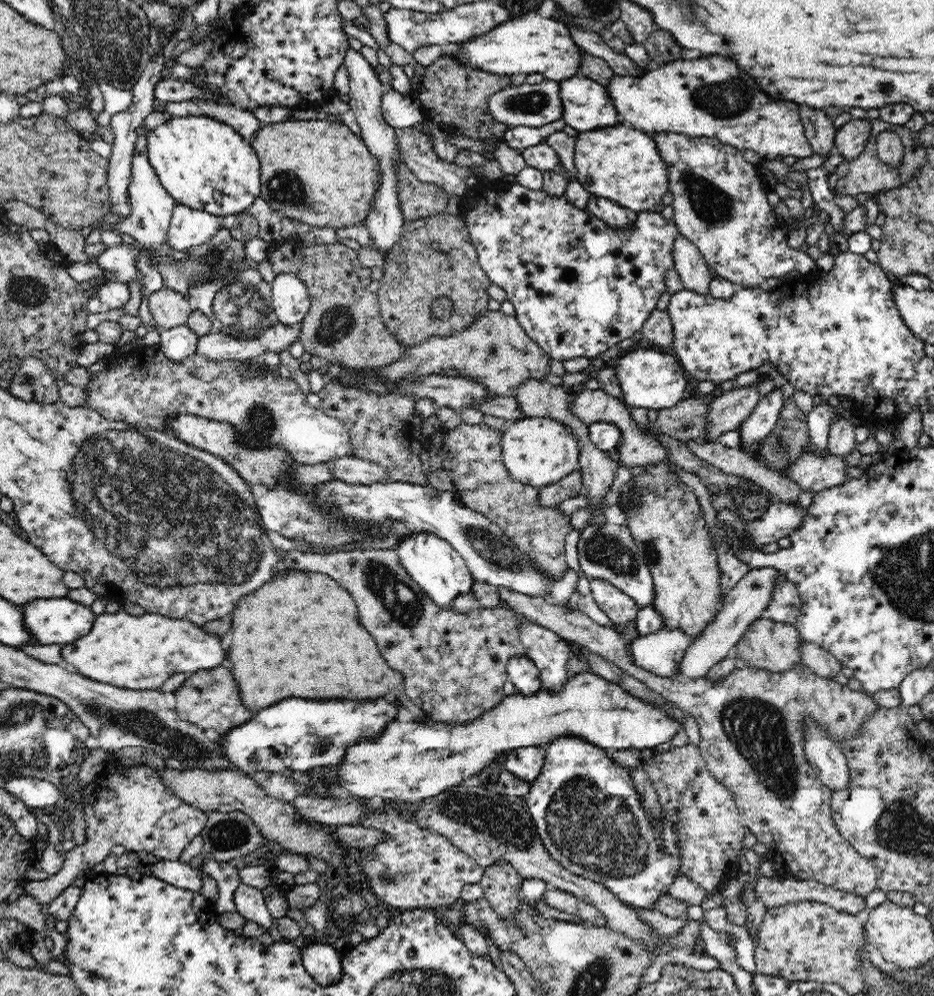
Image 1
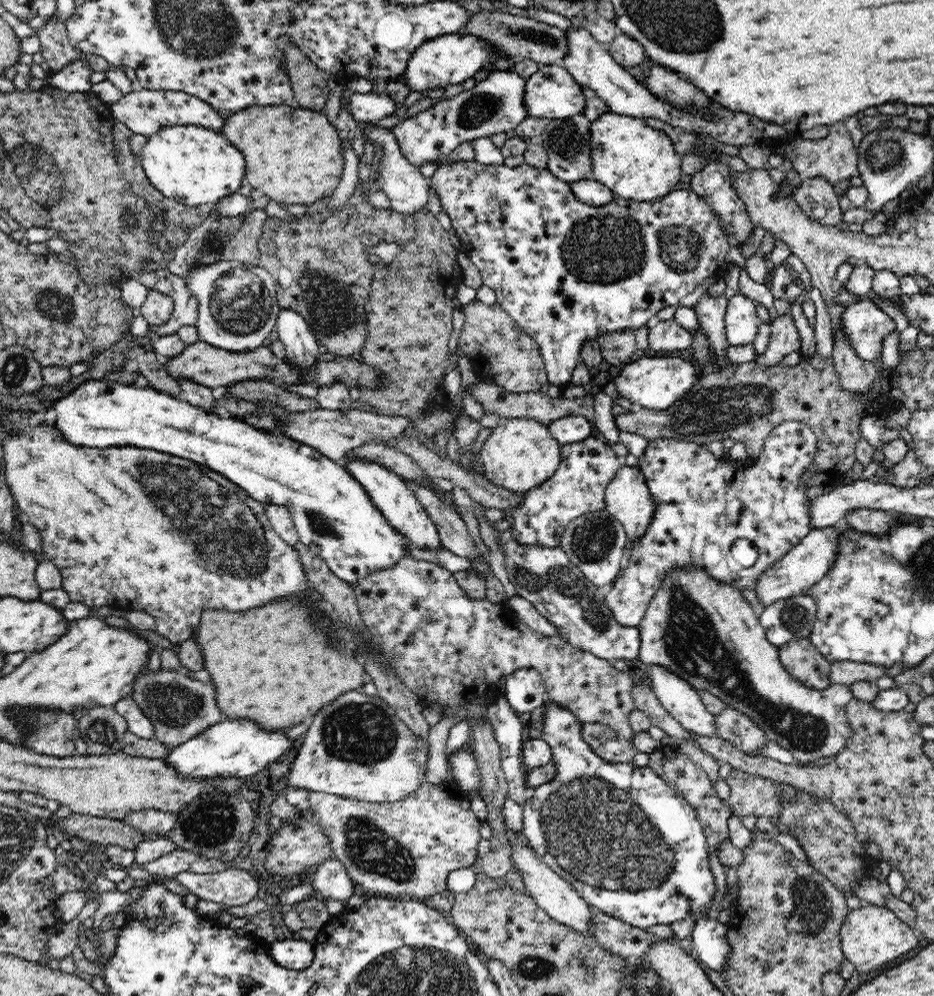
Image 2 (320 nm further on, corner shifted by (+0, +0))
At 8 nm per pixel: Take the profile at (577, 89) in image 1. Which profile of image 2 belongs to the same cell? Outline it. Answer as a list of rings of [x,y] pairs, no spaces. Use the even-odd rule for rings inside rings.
[[[559,64],[540,65],[539,70],[525,78],[523,105],[530,117],[569,119],[580,115],[586,106],[586,99],[580,84]]]

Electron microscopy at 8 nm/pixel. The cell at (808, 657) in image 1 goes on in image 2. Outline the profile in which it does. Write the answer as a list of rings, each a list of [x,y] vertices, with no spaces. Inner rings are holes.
[[[841,661],[831,663],[829,673],[833,683],[849,685],[858,681],[874,681],[887,676],[887,668],[874,664]]]

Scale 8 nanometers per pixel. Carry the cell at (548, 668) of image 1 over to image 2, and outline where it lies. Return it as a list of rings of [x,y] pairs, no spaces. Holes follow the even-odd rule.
[[[546,701],[546,705],[541,738],[552,747],[552,762],[556,764],[557,774],[551,781],[537,786],[530,801],[521,805],[521,832],[530,846],[556,874],[574,886],[588,905],[636,928],[648,929],[655,924],[693,918],[696,931],[691,937],[699,953],[698,961],[722,974],[731,948],[727,926],[707,915],[718,890],[710,869],[706,834],[696,811],[650,768],[639,768],[633,763],[609,763],[597,756],[582,738],[582,722],[567,708],[550,701]]]

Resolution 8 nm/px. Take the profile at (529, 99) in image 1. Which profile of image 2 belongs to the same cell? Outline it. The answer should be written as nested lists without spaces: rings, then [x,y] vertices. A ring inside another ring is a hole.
[[[492,70],[485,80],[452,98],[440,100],[415,116],[406,117],[390,130],[402,155],[416,167],[445,162],[460,144],[508,132],[530,117],[523,105],[525,78],[514,70]]]

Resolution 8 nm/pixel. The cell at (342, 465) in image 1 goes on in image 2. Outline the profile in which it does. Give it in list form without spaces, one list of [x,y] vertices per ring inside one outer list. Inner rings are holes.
[[[405,480],[404,483],[414,491],[416,498],[427,510],[429,517],[438,529],[441,544],[451,550],[456,556],[462,556],[470,560],[478,560],[480,551],[474,545],[474,539],[468,533],[464,520],[460,519],[458,513],[446,505],[434,491],[428,487],[422,487],[417,482]]]

